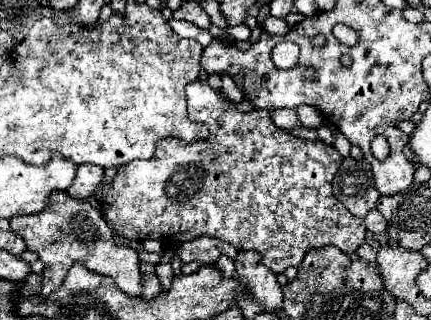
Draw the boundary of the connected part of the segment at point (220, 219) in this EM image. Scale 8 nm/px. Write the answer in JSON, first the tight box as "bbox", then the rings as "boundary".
{"bbox":[103,80,365,274],"boundary":[[[193,80],[187,84],[187,108],[189,108],[189,120],[199,122],[199,124],[207,124],[209,128],[209,136],[205,140],[193,140],[193,142],[185,142],[181,138],[175,136],[167,136],[163,140],[159,140],[157,150],[153,154],[151,160],[133,160],[125,166],[121,166],[117,170],[117,176],[113,178],[113,182],[107,188],[105,200],[103,200],[103,216],[107,222],[113,224],[113,228],[129,238],[129,240],[159,240],[163,246],[175,246],[179,242],[187,242],[187,240],[195,240],[199,236],[213,236],[219,240],[225,240],[229,244],[233,244],[237,250],[255,250],[261,254],[263,264],[273,272],[273,274],[281,274],[285,272],[285,268],[289,266],[297,266],[305,252],[309,248],[323,248],[323,246],[337,246],[339,250],[343,250],[345,254],[353,254],[357,252],[357,248],[365,242],[365,224],[361,218],[351,216],[351,212],[347,212],[347,208],[343,208],[343,204],[339,204],[339,200],[333,196],[331,192],[331,180],[335,176],[335,172],[339,170],[339,164],[343,160],[343,156],[339,156],[339,152],[335,152],[333,146],[325,144],[325,142],[309,142],[309,140],[301,140],[297,136],[293,136],[287,130],[281,130],[273,124],[271,116],[267,110],[251,110],[251,112],[239,112],[237,104],[233,100],[229,100],[225,96],[225,92],[217,92],[213,90],[205,80]]]}

